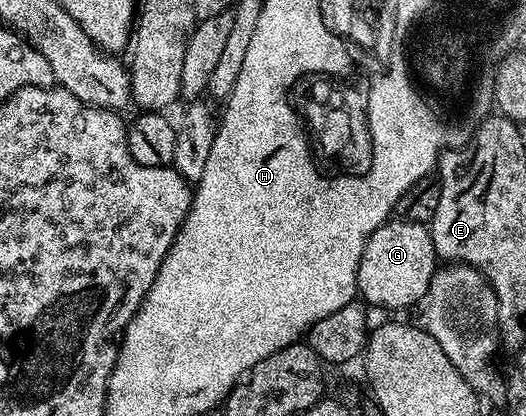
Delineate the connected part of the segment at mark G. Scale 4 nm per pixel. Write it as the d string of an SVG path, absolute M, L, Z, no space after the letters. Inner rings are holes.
M389 219L365 243L365 251L361 251L361 263L357 271L355 287L358 296L368 306L376 305L379 309L407 309L410 305L418 306L423 296L429 291L429 283L433 279L437 268L437 258L431 231L427 225L418 225L412 221L402 219Z

